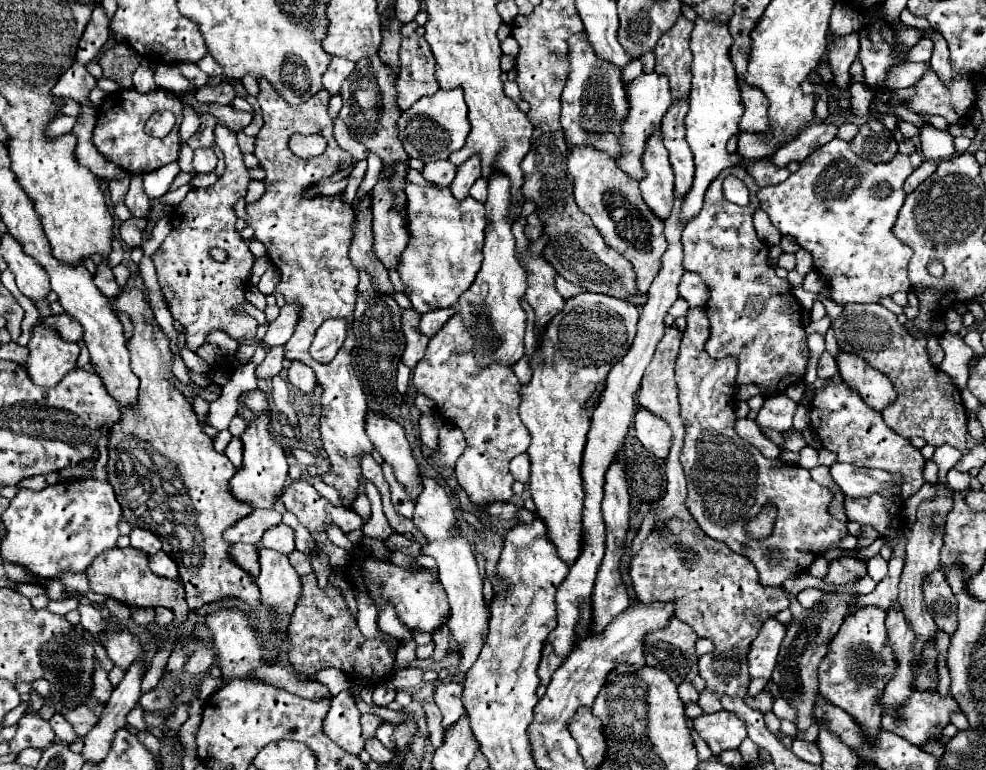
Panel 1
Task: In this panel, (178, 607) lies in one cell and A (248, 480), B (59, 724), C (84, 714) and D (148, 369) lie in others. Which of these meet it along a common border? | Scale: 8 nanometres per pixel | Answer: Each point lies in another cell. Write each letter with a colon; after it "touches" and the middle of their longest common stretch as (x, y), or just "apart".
A: apart
B: apart
C: apart
D: touches (184, 594)

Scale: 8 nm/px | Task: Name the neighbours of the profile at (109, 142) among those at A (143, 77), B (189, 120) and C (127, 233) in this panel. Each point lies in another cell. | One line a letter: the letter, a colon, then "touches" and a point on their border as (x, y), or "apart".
A: touches (144, 92)
B: touches (180, 125)
C: apart

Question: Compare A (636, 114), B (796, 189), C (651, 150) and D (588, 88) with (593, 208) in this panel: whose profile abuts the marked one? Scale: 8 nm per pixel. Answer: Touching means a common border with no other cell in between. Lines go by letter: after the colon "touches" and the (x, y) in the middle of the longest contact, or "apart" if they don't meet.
A: touches (626, 172)
B: apart
C: touches (647, 204)
D: touches (596, 149)

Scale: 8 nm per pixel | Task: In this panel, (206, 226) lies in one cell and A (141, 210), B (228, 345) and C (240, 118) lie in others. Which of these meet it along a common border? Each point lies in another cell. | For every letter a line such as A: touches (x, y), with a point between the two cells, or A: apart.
A: apart
B: touches (223, 332)
C: touches (227, 126)

